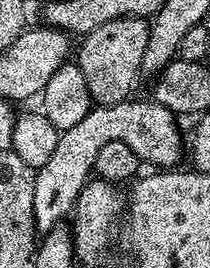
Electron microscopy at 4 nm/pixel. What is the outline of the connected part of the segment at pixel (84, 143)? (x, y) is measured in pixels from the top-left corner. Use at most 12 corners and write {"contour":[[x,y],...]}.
{"contour":[[154,100],[94,105],[35,170],[35,224],[72,215],[103,144],[173,168],[187,146]]}

